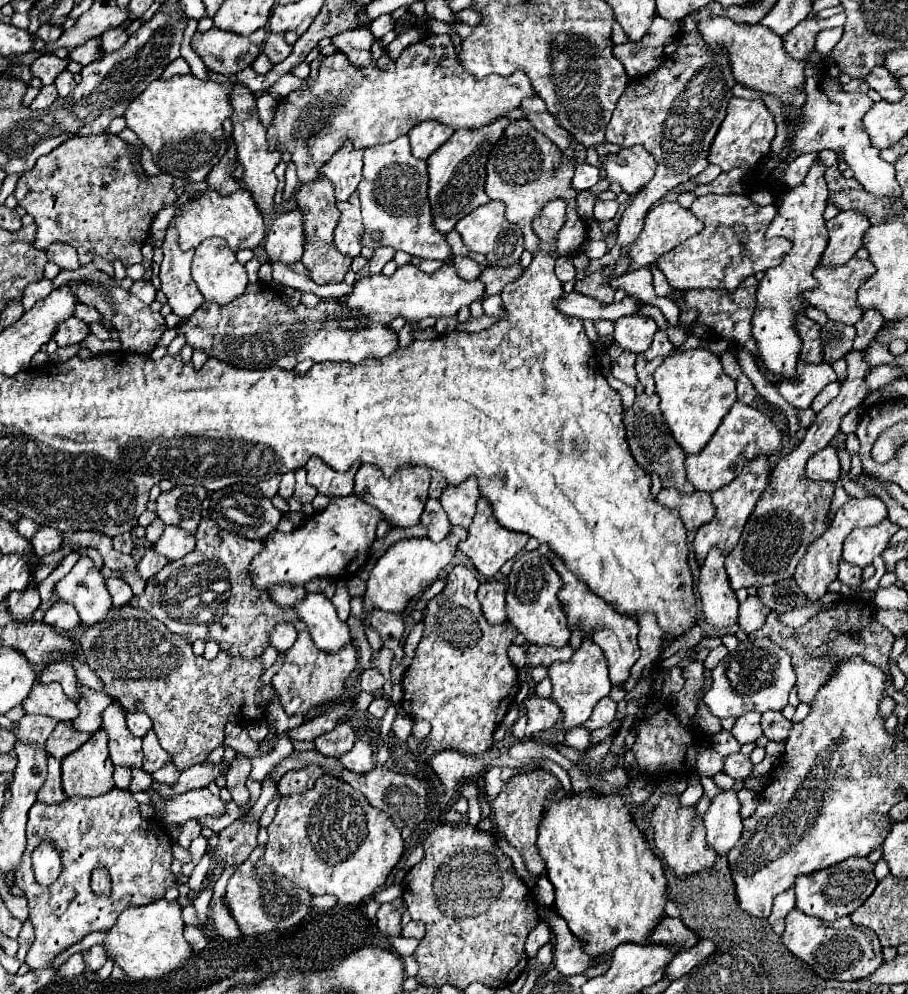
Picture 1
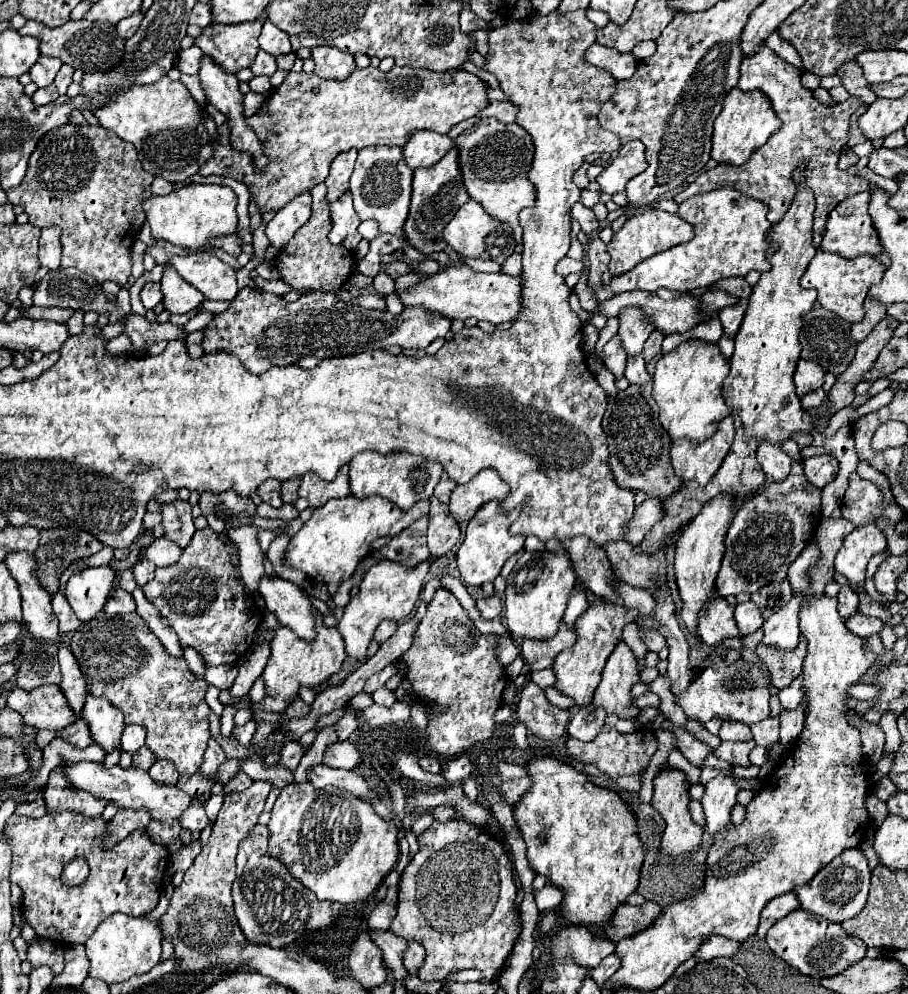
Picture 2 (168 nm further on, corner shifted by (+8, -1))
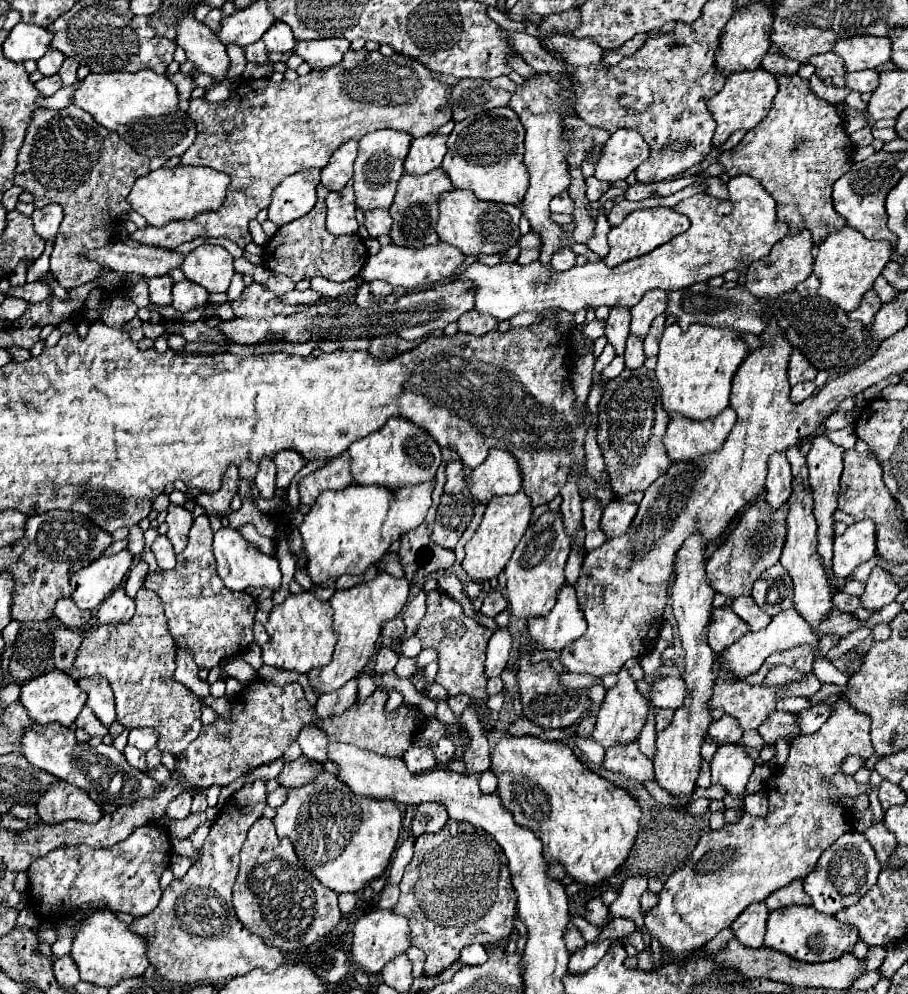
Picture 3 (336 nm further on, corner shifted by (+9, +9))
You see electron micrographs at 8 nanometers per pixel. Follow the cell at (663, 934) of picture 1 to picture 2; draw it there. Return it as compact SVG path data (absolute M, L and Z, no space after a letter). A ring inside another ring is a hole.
M645 901L639 907L633 905L619 905L615 909L613 919L605 925L605 935L613 941L621 941L653 923L653 917L661 913L661 907L653 901Z

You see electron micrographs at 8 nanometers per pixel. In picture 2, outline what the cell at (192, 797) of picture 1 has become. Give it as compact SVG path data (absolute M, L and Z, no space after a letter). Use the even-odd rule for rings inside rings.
M79 761L79 763L61 763L59 765L65 771L67 781L83 791L89 791L95 799L103 799L107 803L115 803L119 809L147 809L153 819L171 825L173 821L181 819L185 809L191 805L191 797L185 795L177 787L165 787L161 783L155 783L147 771L129 767L123 769L121 765L113 767L103 767L103 763L93 763L93 761Z

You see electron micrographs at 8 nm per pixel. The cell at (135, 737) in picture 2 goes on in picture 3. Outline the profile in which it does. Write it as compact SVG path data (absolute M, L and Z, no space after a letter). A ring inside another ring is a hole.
M140 727L130 729L128 745L134 745L134 747L138 747L142 751L148 751L150 747L156 745L156 741L158 741L158 733L154 729L148 729L148 727L144 727L144 729L140 729Z

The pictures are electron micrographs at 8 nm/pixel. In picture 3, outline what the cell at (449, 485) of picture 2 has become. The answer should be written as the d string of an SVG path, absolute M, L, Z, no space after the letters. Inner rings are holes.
M460 461L446 463L446 485L444 493L460 493L466 487L466 473Z

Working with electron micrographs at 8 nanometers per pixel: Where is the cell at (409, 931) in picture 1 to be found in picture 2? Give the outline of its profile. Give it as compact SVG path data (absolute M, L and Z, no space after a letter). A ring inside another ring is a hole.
M409 943L409 949L407 949L407 953L405 953L405 967L409 969L409 973L411 975L417 975L417 971L419 971L419 967L423 965L423 957L425 957L425 951L423 951L423 947L419 945L419 943Z

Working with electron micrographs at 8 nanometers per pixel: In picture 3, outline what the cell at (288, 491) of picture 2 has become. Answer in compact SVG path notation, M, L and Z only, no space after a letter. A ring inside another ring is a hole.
M280 451L280 453L276 453L274 455L274 463L278 467L276 485L280 489L288 489L290 481L294 479L294 475L306 465L306 461L296 451Z

